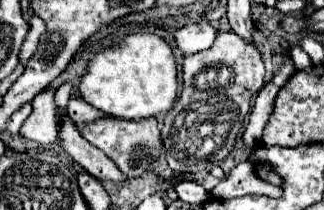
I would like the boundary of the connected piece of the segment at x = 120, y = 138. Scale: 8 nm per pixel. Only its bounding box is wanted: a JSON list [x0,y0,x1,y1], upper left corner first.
[79,117,161,179]

